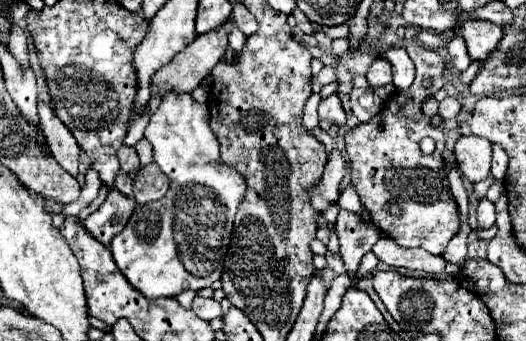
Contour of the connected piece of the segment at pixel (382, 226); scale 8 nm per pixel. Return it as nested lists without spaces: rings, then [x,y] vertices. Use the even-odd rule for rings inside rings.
[[[410,42],[406,46],[414,66],[416,80],[408,90],[394,90],[380,114],[372,120],[350,128],[344,136],[346,152],[350,156],[352,184],[362,200],[362,206],[370,212],[372,222],[380,232],[394,238],[400,246],[406,248],[424,248],[426,252],[434,252],[442,256],[448,242],[456,236],[460,228],[456,200],[450,192],[448,174],[444,172],[444,132],[438,126],[430,124],[430,118],[422,112],[422,106],[428,98],[432,98],[444,86],[444,70],[446,60],[438,50],[424,48],[418,42]],[[430,78],[432,86],[424,88],[422,80]],[[384,110],[412,110],[410,114],[384,114]],[[384,122],[384,130],[378,124]],[[424,136],[432,136],[436,140],[434,154],[424,154],[418,146]]]

